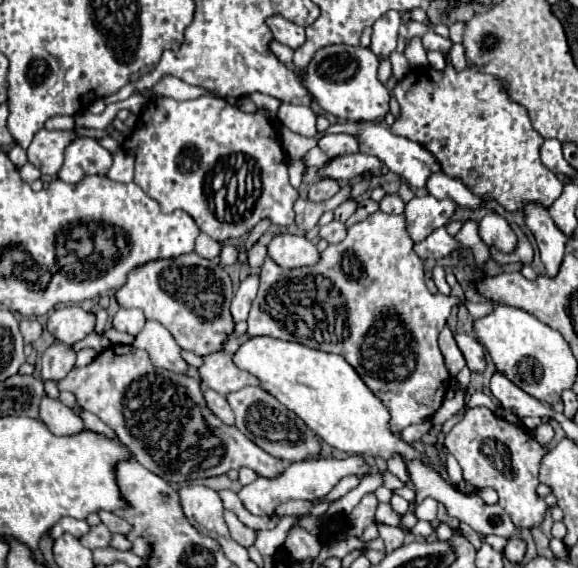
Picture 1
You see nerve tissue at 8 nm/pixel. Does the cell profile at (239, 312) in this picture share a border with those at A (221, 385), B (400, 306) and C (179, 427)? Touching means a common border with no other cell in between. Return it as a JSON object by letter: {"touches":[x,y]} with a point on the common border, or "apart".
{"A":"apart","B":{"touches":[256,295]},"C":"apart"}

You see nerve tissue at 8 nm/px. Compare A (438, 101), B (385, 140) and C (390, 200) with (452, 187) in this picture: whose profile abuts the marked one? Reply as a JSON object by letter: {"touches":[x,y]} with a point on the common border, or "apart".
{"A":{"touches":[462,183]},"B":{"touches":[428,178]},"C":"apart"}

